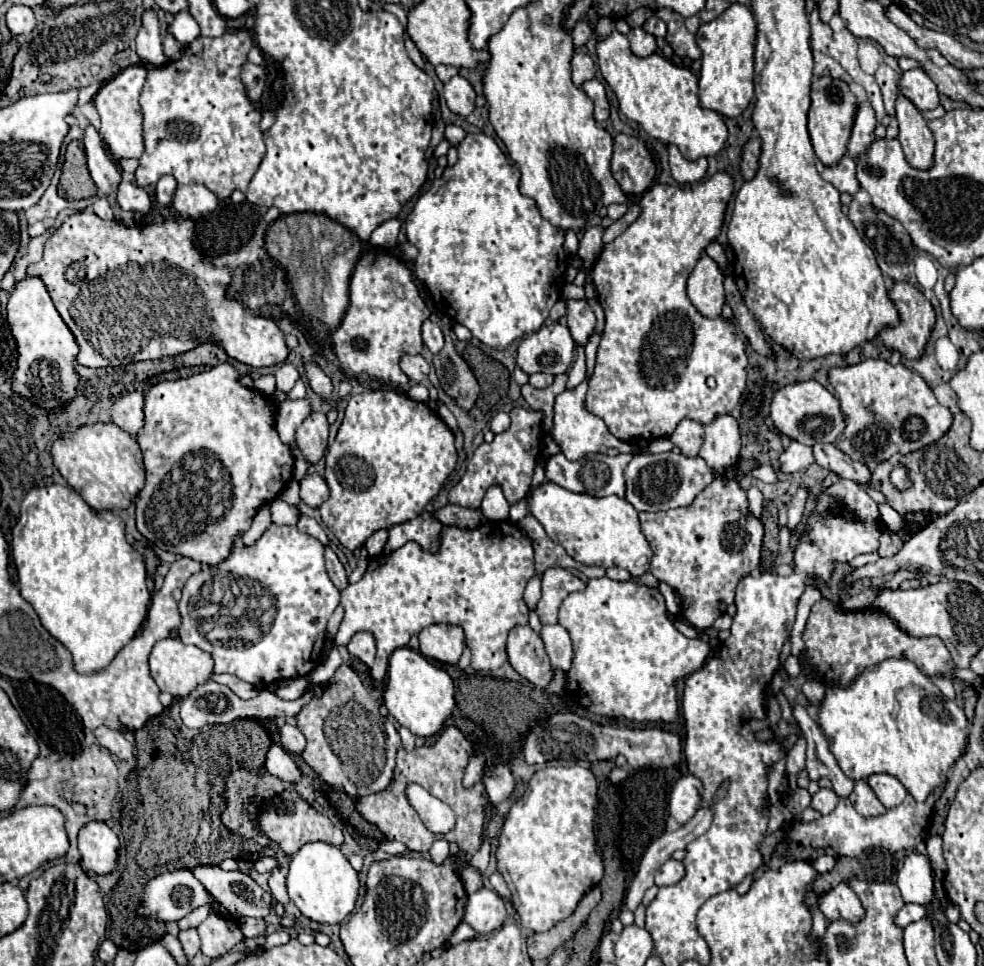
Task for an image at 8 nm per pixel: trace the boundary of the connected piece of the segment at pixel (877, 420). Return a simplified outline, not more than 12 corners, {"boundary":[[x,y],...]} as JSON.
{"boundary":[[903,364],[831,368],[837,448],[871,470],[953,414]]}

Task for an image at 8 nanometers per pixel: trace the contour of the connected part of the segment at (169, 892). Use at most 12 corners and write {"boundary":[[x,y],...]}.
{"boundary":[[191,870],[165,872],[143,890],[139,916],[177,922],[213,896]]}

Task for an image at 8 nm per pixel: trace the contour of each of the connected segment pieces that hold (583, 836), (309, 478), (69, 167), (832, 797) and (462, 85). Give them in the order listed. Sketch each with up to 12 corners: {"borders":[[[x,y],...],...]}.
{"borders":[[[551,760],[511,806],[497,870],[547,932],[605,874],[597,780]],[[305,474],[301,500],[321,506],[329,498],[327,482],[319,474]],[[67,146],[59,188],[67,200],[97,196],[85,146]],[[821,788],[813,796],[811,806],[821,814],[837,806],[833,790]],[[457,74],[445,84],[451,112],[469,116],[475,90]]]}

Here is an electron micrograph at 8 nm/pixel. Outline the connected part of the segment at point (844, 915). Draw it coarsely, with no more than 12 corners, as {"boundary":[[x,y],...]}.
{"boundary":[[847,884],[819,898],[827,922],[859,922],[865,910]]}

